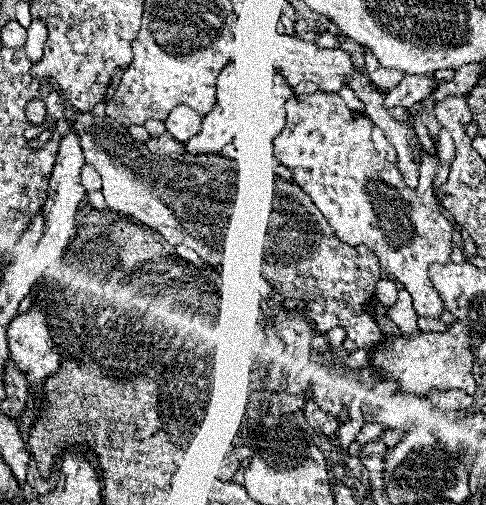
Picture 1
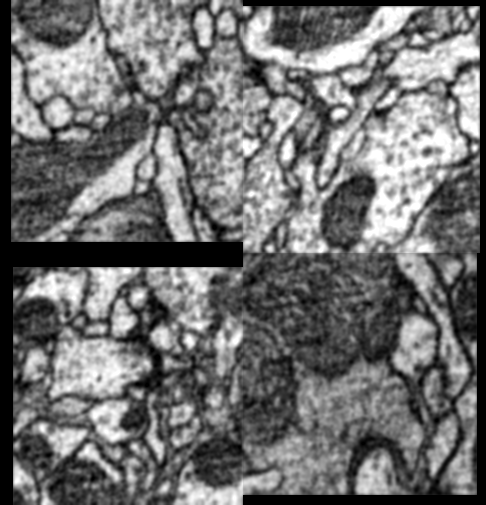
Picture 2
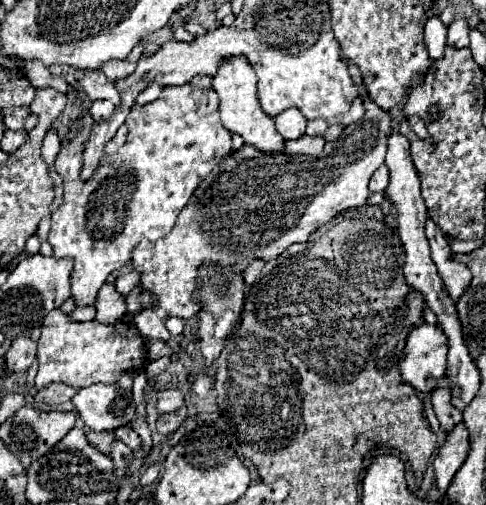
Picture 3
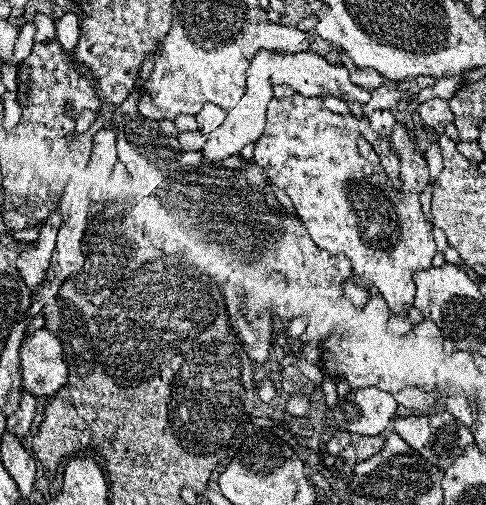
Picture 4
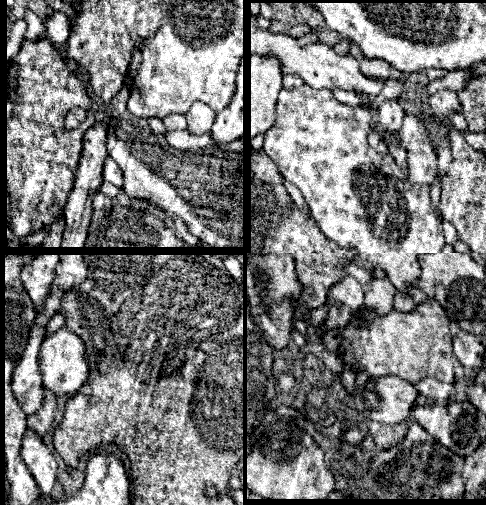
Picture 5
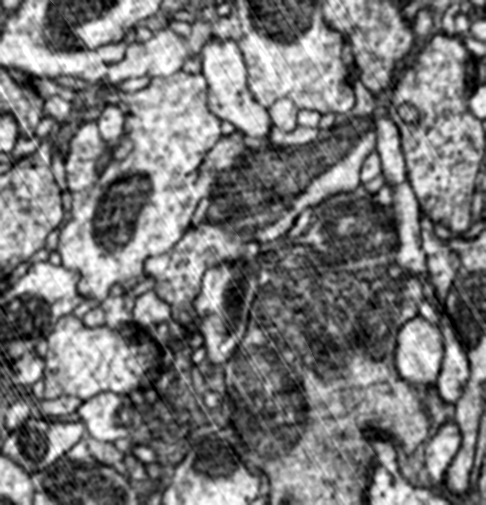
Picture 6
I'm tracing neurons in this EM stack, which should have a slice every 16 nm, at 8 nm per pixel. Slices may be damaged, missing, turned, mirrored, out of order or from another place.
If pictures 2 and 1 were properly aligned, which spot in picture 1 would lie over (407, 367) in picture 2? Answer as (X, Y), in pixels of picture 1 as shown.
(40, 369)

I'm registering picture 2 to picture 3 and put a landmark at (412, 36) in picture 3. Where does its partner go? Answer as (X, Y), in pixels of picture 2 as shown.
(180, 25)

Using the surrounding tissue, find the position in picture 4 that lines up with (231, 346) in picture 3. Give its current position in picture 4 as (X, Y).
(237, 351)

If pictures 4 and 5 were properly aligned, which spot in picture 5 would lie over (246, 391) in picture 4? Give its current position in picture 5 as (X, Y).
(266, 379)

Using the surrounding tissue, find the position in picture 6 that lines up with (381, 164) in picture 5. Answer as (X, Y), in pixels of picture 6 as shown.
(121, 171)

